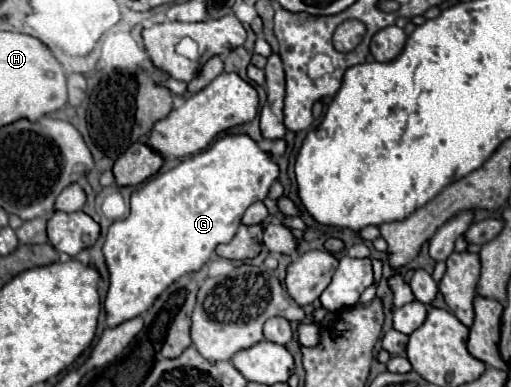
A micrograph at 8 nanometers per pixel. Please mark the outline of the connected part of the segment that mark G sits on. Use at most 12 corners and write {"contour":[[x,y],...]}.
{"contour":[[223,136],[109,226],[107,326],[233,238],[279,168]]}

